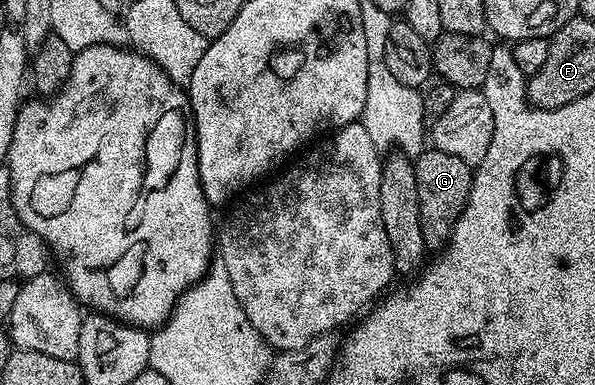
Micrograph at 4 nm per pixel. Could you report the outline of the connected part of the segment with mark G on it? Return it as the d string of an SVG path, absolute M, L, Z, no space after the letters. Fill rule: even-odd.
M434 149L420 151L414 156L413 162L417 173L417 201L421 205L423 236L428 248L446 248L471 192L472 164L461 161L461 157L453 157L453 153Z

